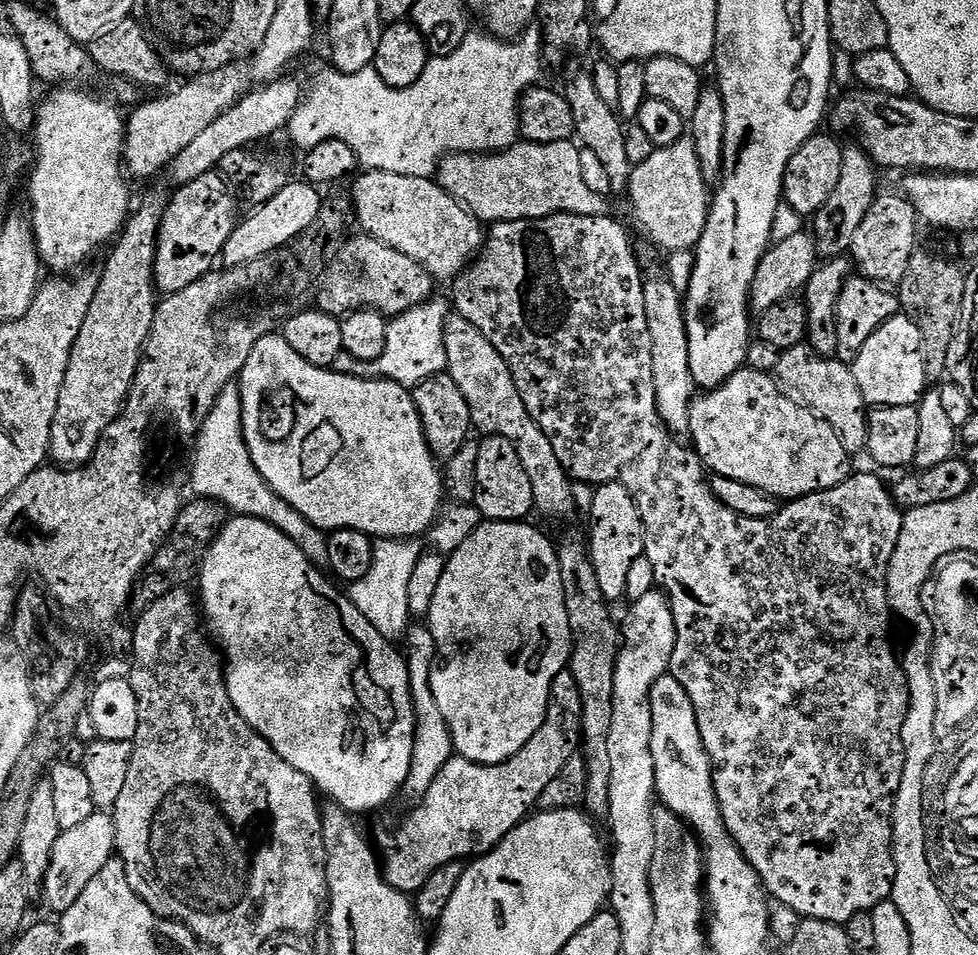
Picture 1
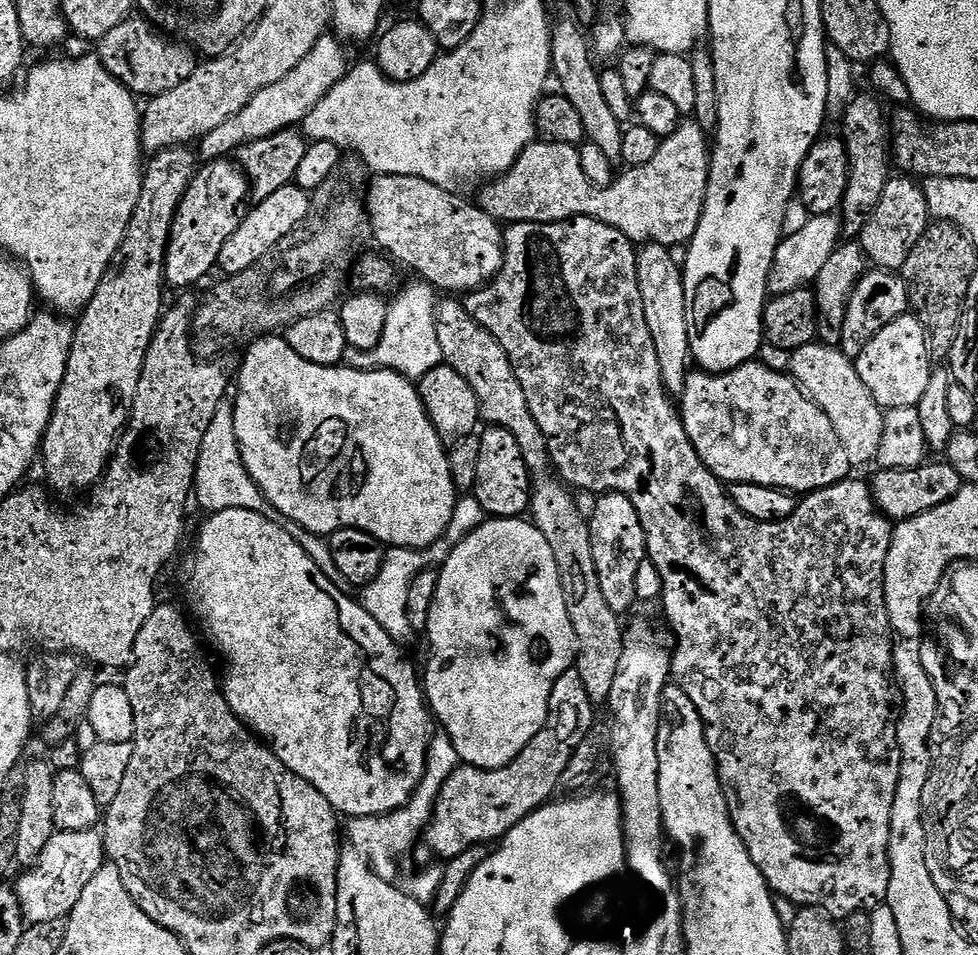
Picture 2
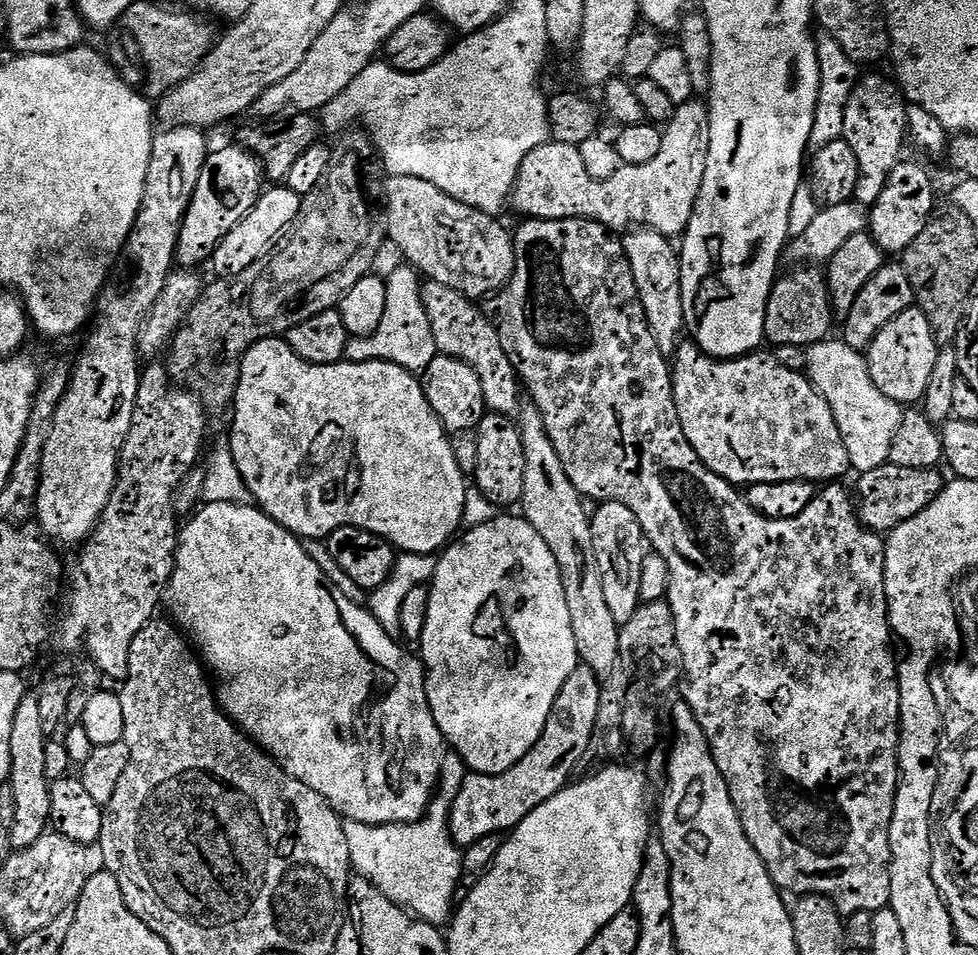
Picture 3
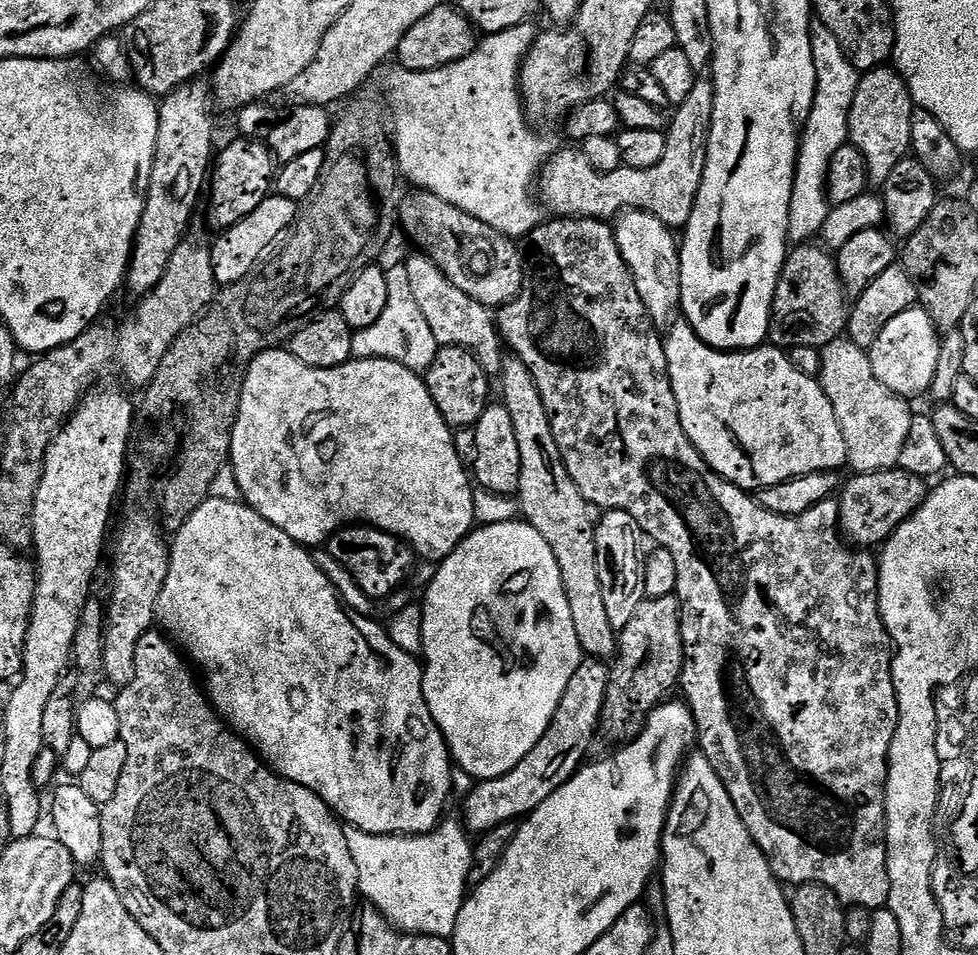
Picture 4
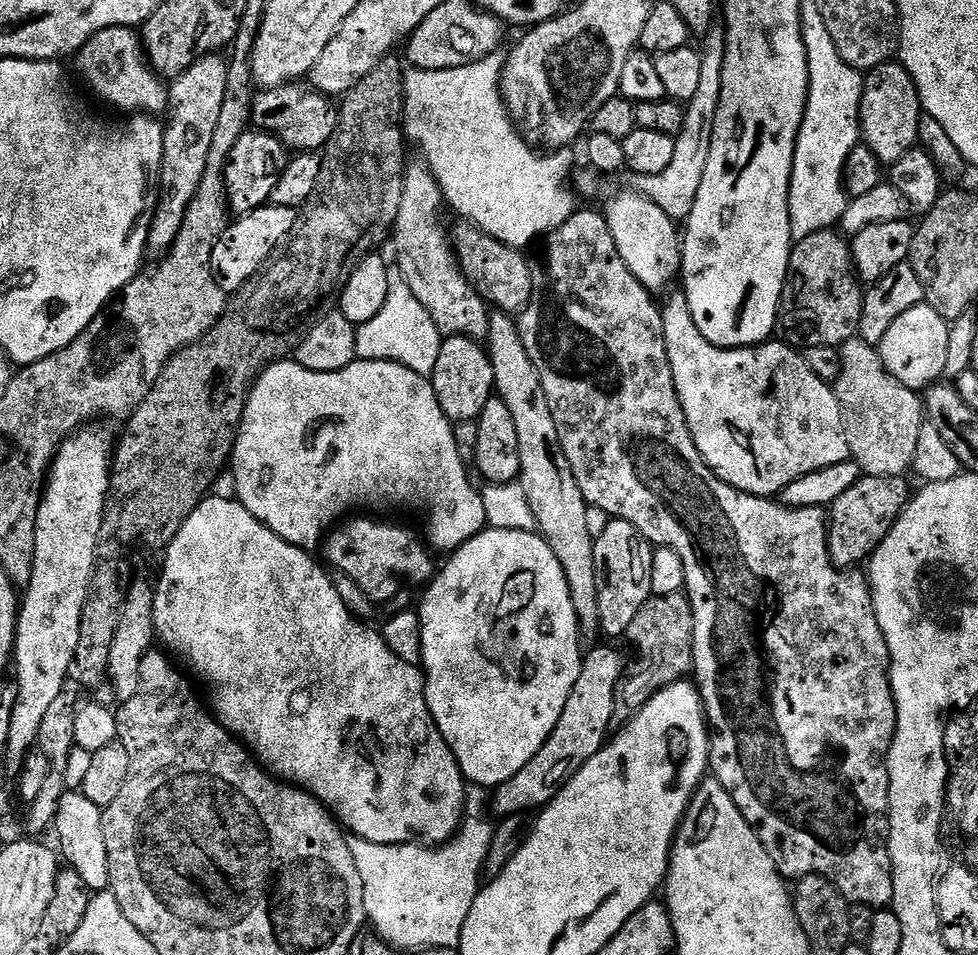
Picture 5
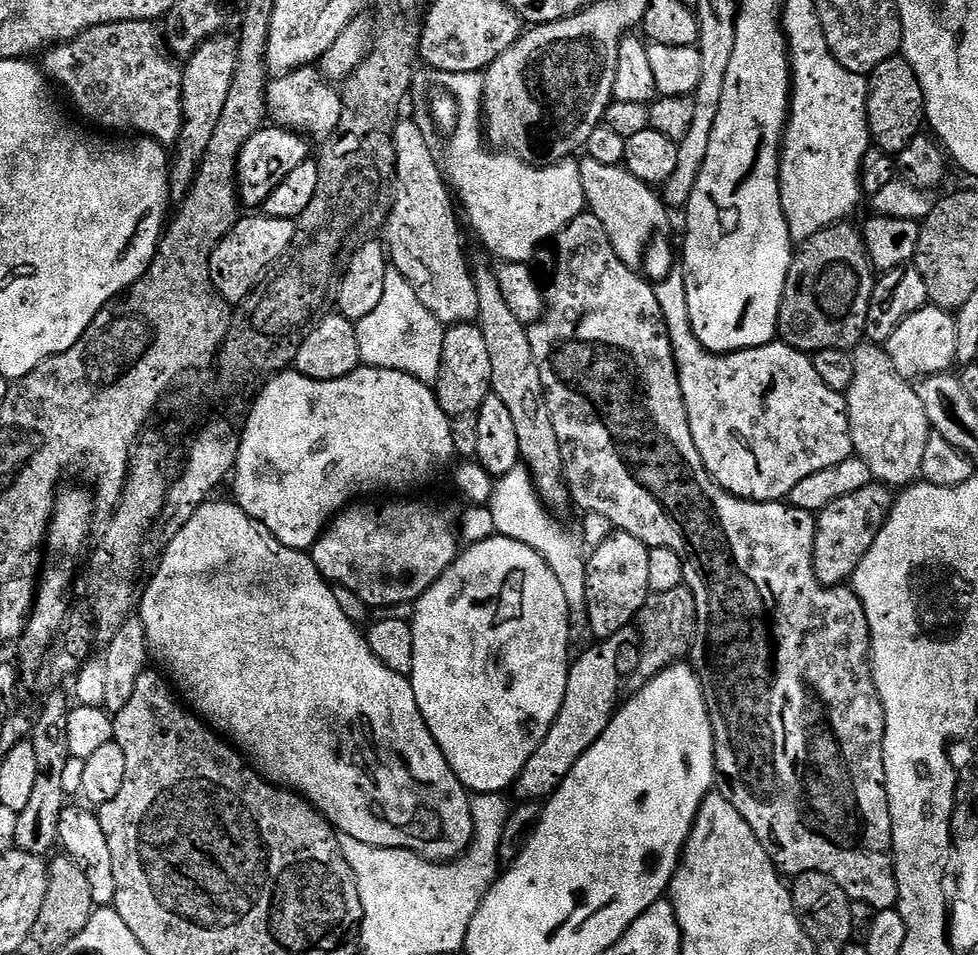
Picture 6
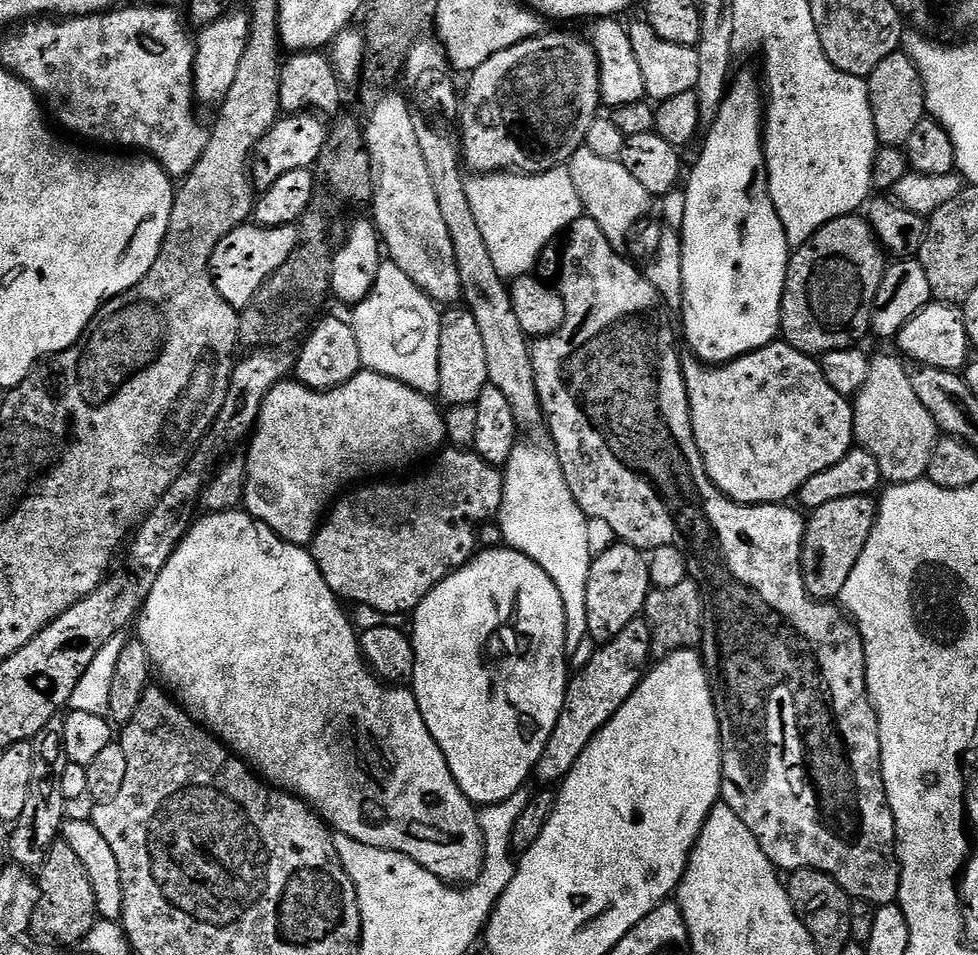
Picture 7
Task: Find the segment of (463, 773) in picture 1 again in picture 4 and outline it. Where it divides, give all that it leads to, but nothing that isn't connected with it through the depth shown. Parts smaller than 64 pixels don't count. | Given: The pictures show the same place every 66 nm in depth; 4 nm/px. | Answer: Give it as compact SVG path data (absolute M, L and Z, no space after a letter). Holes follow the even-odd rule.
M585 658L580 661L538 746L534 746L534 750L530 750L530 754L526 754L526 758L522 758L514 770L493 780L481 780L467 793L465 800L468 801L464 804L462 820L469 833L483 834L491 828L527 818L534 809L542 806L542 802L546 802L546 798L550 798L550 794L554 794L554 790L580 771L586 760L584 755L592 752L592 741L598 736L609 671L609 665L603 660Z

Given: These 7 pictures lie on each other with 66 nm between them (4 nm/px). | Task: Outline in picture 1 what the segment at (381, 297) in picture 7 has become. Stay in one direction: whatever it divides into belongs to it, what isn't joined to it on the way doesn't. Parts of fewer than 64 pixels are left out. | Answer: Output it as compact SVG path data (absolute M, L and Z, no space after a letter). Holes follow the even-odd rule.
M433 298L406 310L401 316L391 317L388 320L386 350L382 350L378 359L359 360L342 351L336 359L335 371L341 372L343 376L357 376L363 380L392 380L395 384L405 386L415 386L426 378L441 375L448 366L444 324L450 315L450 304L447 299L444 300Z

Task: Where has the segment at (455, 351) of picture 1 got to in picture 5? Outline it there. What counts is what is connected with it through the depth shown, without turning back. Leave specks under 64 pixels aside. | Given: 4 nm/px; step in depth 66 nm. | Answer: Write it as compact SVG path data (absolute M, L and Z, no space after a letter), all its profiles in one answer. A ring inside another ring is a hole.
M417 162L409 163L404 169L404 185L402 186L402 206L398 206L398 218L392 228L390 244L396 247L395 267L406 278L406 286L414 290L414 298L426 306L426 314L434 318L434 326L438 326L441 337L465 336L471 340L483 341L488 334L489 305L483 296L477 294L464 277L460 265L456 259L456 253L450 243L450 232L444 229L444 220L440 217L440 208L445 207L444 195L440 193L438 182L434 174L428 169L427 164Z

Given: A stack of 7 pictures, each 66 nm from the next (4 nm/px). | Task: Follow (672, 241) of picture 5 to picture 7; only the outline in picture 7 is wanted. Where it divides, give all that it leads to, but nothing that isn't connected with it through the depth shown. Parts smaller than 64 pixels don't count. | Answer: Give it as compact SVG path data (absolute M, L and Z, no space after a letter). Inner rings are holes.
M588 148L577 150L567 165L570 178L574 178L574 190L578 190L578 198L584 207L583 215L598 222L598 230L606 234L606 242L617 250L629 247L630 237L648 212L650 197L648 191L630 175L630 170L622 166L619 159L598 158Z

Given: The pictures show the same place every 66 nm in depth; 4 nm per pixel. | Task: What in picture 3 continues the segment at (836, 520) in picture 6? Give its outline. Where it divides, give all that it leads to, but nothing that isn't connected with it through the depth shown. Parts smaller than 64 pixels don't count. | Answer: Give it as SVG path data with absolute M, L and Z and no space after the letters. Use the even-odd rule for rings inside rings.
M886 463L876 470L858 476L854 496L858 501L858 515L866 528L887 534L902 522L910 522L914 514L922 514L938 494L942 494L946 477L936 468L915 468L914 466L894 466Z

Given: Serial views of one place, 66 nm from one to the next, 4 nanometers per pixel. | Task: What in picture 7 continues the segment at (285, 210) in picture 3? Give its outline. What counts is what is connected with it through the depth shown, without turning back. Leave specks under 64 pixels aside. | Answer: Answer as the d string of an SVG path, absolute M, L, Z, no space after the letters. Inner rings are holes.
M249 222L230 230L230 234L214 246L214 254L210 258L210 274L218 294L222 294L232 308L247 308L261 286L288 261L290 254L294 254L301 239L301 229L294 224L263 228L261 224Z

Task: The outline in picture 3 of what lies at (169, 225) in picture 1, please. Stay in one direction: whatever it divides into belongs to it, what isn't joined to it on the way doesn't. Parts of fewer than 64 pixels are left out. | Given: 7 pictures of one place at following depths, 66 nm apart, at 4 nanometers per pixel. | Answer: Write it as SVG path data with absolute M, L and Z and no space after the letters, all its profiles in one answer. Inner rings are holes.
M243 147L220 148L209 151L202 166L202 178L194 190L194 198L184 215L178 234L175 263L184 270L199 269L199 264L207 265L214 250L246 214L256 204L256 199L266 184L264 166Z

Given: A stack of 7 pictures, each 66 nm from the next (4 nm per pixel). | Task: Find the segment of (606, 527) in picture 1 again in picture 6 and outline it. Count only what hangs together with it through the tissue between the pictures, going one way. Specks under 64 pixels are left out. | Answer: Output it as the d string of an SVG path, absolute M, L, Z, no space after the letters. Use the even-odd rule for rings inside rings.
M613 531L602 542L602 546L591 549L586 563L588 573L586 574L586 606L588 607L588 626L587 631L593 632L596 640L605 640L614 634L618 634L623 628L629 627L639 617L642 606L649 596L648 587L650 586L649 547L638 538L634 538L632 532Z

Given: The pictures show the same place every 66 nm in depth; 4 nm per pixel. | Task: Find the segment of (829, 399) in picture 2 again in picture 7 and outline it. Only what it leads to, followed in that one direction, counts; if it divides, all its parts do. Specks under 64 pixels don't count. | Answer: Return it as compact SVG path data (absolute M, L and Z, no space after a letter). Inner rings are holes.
M880 354L877 357L874 356L869 364L870 374L867 375L866 382L860 387L853 401L855 441L859 447L874 454L885 483L905 484L923 479L929 468L930 454L933 453L936 441L940 437L939 428L934 418L930 417L926 406L923 406L922 400L918 398L918 394L915 393L911 373L905 370L896 357Z

